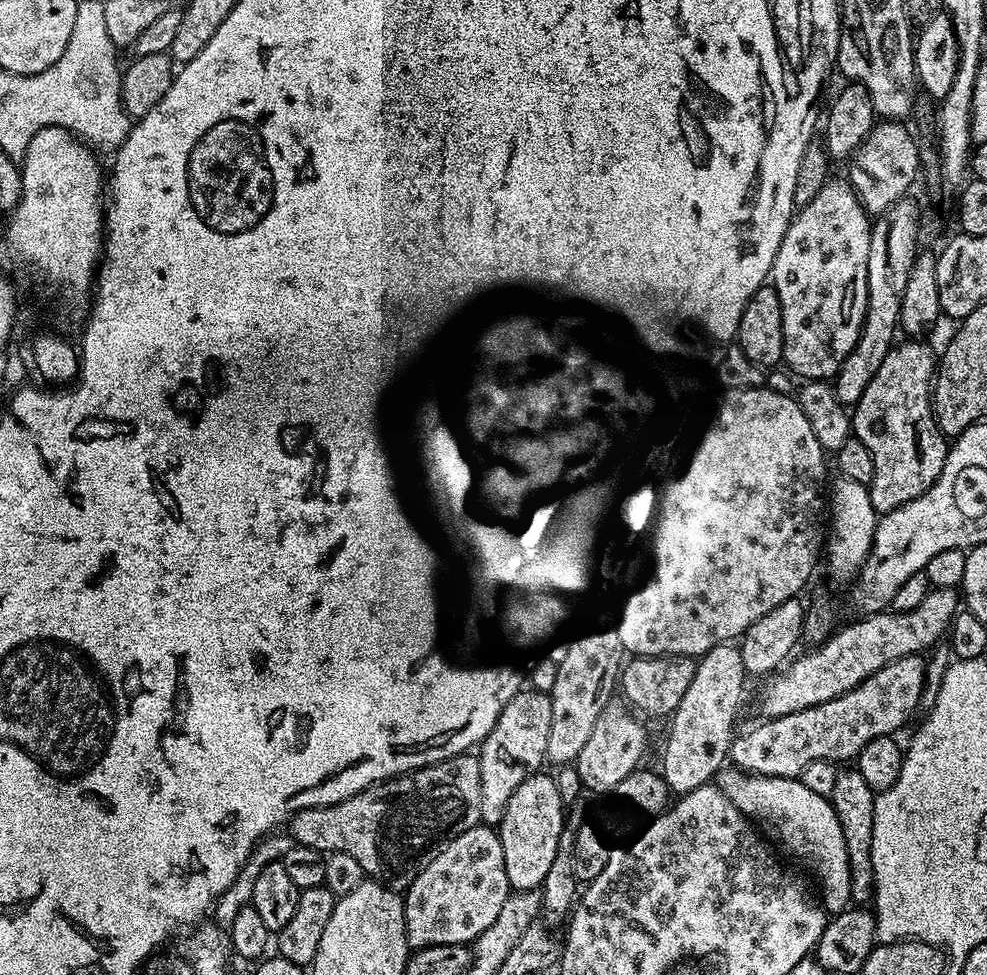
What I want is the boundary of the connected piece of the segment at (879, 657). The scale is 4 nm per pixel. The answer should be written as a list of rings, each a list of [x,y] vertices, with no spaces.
[[[932,588],[926,598],[922,598],[922,602],[914,606],[914,610],[874,612],[860,618],[864,620],[857,624],[846,625],[841,632],[833,631],[827,640],[813,647],[816,648],[813,652],[808,652],[805,656],[797,655],[783,671],[771,677],[768,693],[760,704],[761,717],[777,720],[780,716],[830,702],[854,690],[866,678],[870,678],[870,674],[882,670],[882,666],[903,656],[923,653],[923,648],[931,649],[939,645],[951,628],[952,619],[956,617],[961,604],[957,589]]]

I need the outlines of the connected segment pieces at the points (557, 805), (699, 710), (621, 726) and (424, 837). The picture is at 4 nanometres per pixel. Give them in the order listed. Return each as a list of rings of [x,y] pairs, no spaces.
[[[537,774],[526,778],[522,786],[510,794],[506,814],[502,814],[498,831],[502,842],[502,858],[506,858],[506,878],[509,889],[531,892],[539,889],[558,851],[558,838],[562,834],[566,805],[559,797],[558,786],[551,775]]]
[[[735,643],[716,644],[705,656],[699,657],[694,682],[690,682],[686,694],[682,694],[682,702],[678,702],[676,711],[670,717],[672,729],[668,732],[668,745],[664,748],[664,768],[662,767],[669,793],[693,792],[698,790],[698,786],[711,784],[715,781],[717,772],[725,767],[732,751],[732,727],[736,724],[736,715],[739,714],[740,703],[744,700],[744,683],[749,683],[749,680],[746,666],[742,664],[742,654]]]
[[[613,702],[602,710],[602,718],[598,718],[594,730],[586,746],[582,746],[582,754],[574,761],[578,778],[588,792],[603,794],[609,792],[622,778],[637,771],[641,767],[640,759],[648,748],[648,732],[644,729],[645,721],[627,703]]]
[[[465,754],[438,762],[431,768],[417,768],[415,772],[405,772],[403,776],[381,780],[337,804],[303,808],[301,812],[292,813],[286,824],[286,832],[295,843],[318,850],[322,854],[348,854],[358,862],[365,877],[379,880],[393,892],[403,893],[412,885],[414,878],[418,878],[420,871],[436,857],[438,846],[450,843],[458,838],[458,834],[481,823],[481,802],[480,757]]]

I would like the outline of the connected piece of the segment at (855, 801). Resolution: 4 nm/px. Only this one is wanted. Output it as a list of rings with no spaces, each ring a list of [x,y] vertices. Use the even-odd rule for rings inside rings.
[[[844,766],[839,769],[830,799],[832,809],[838,814],[838,822],[842,826],[842,838],[846,838],[846,856],[852,870],[850,894],[852,904],[856,906],[867,905],[873,899],[876,890],[876,875],[872,861],[876,798],[877,793],[868,785],[866,778],[862,778],[859,767]]]

